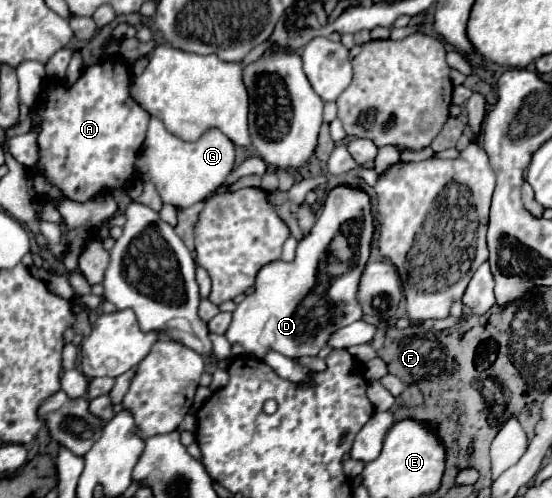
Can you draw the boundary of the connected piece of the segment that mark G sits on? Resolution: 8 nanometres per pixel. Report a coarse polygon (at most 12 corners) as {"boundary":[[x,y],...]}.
{"boundary":[[151,117],[135,161],[161,201],[191,207],[225,181],[235,143],[189,143]]}

